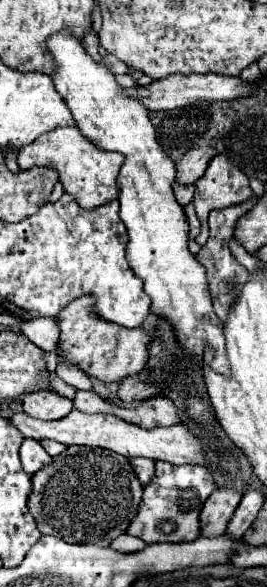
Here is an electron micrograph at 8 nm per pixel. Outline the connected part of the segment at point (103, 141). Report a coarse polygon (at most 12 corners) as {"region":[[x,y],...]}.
{"region":[[70,31],[56,91],[80,133],[124,155],[126,259],[184,353],[230,375],[176,167],[148,109]]}

